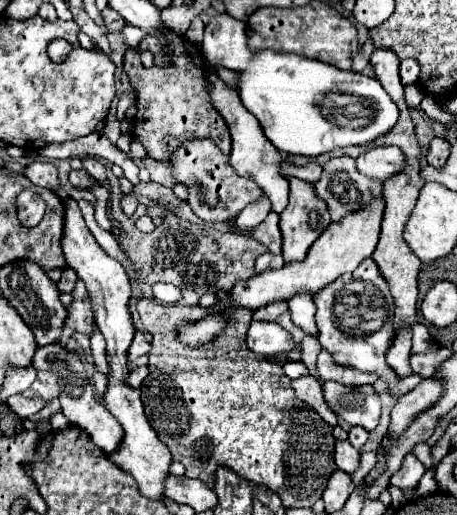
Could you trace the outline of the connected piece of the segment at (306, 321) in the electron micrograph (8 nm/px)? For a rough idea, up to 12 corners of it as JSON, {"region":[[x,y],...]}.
{"region":[[312,297],[288,301],[294,325],[318,333]]}

